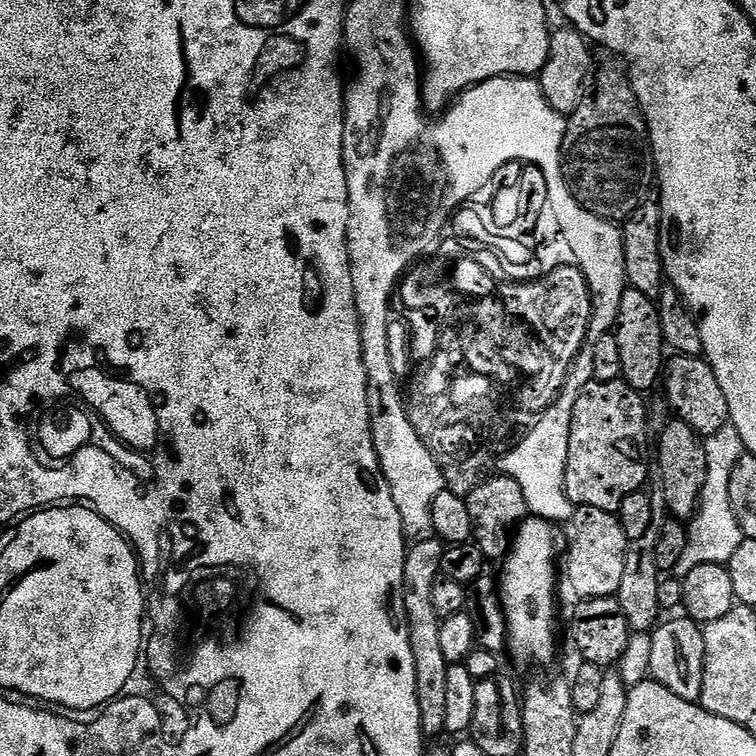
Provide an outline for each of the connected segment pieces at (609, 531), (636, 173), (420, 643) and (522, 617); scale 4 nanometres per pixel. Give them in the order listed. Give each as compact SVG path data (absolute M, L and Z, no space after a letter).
M579 506L573 511L570 521L572 537L568 540L568 584L577 601L607 600L615 597L622 586L622 574L626 571L626 554L630 542L622 530L622 522L615 512L594 510L594 506Z
M616 68L598 72L584 101L566 120L562 153L564 183L590 214L609 222L623 222L646 203L651 192L653 195L656 164L652 161L648 127L631 79L621 69L621 73Z
M425 538L413 543L404 559L404 609L410 634L410 650L414 654L414 674L418 710L425 737L445 735L446 726L446 674L449 665L442 655L440 619L434 614L434 582L440 576L445 545L436 538Z
M525 520L510 544L508 573L498 580L508 623L507 651L520 664L548 664L556 656L556 536L552 528L546 520Z

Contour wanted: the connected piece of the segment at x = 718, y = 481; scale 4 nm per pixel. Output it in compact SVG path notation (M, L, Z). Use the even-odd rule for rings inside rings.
M729 426L718 430L718 434L707 437L703 441L703 448L706 456L705 482L701 486L696 513L687 525L686 551L675 570L675 575L680 578L690 574L690 570L695 570L698 566L728 565L730 558L734 558L738 546L742 546L744 541L742 526L738 526L738 518L734 518L734 506L730 506L730 474L734 474L738 458L746 455L742 438L736 428Z

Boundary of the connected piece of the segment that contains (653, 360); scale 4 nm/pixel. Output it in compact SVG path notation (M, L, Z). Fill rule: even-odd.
M625 287L614 329L618 350L622 353L622 379L641 394L648 394L655 384L657 387L666 371L666 345L656 305L657 301L646 298L646 294Z

